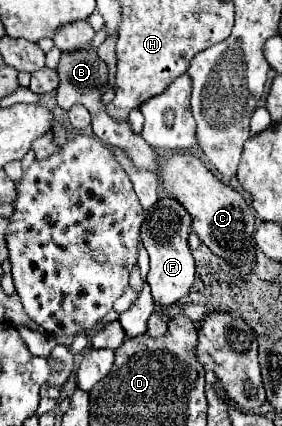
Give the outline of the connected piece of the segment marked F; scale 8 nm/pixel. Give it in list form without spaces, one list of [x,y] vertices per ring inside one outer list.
[[[171,196],[157,200],[157,204],[147,210],[143,226],[141,226],[141,242],[149,252],[151,270],[147,274],[147,284],[151,288],[153,300],[159,306],[171,306],[179,298],[187,296],[193,280],[195,280],[195,264],[191,256],[191,248],[187,244],[187,236],[191,232],[191,216],[189,212]]]

